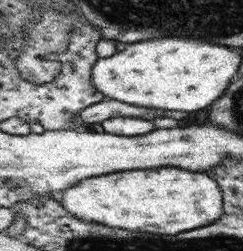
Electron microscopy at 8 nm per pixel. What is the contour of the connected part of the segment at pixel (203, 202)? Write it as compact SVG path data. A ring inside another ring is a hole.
M141 169L101 177L90 177L63 192L62 202L78 218L111 227L154 234L179 235L207 227L220 219L224 194L211 173L187 169Z

